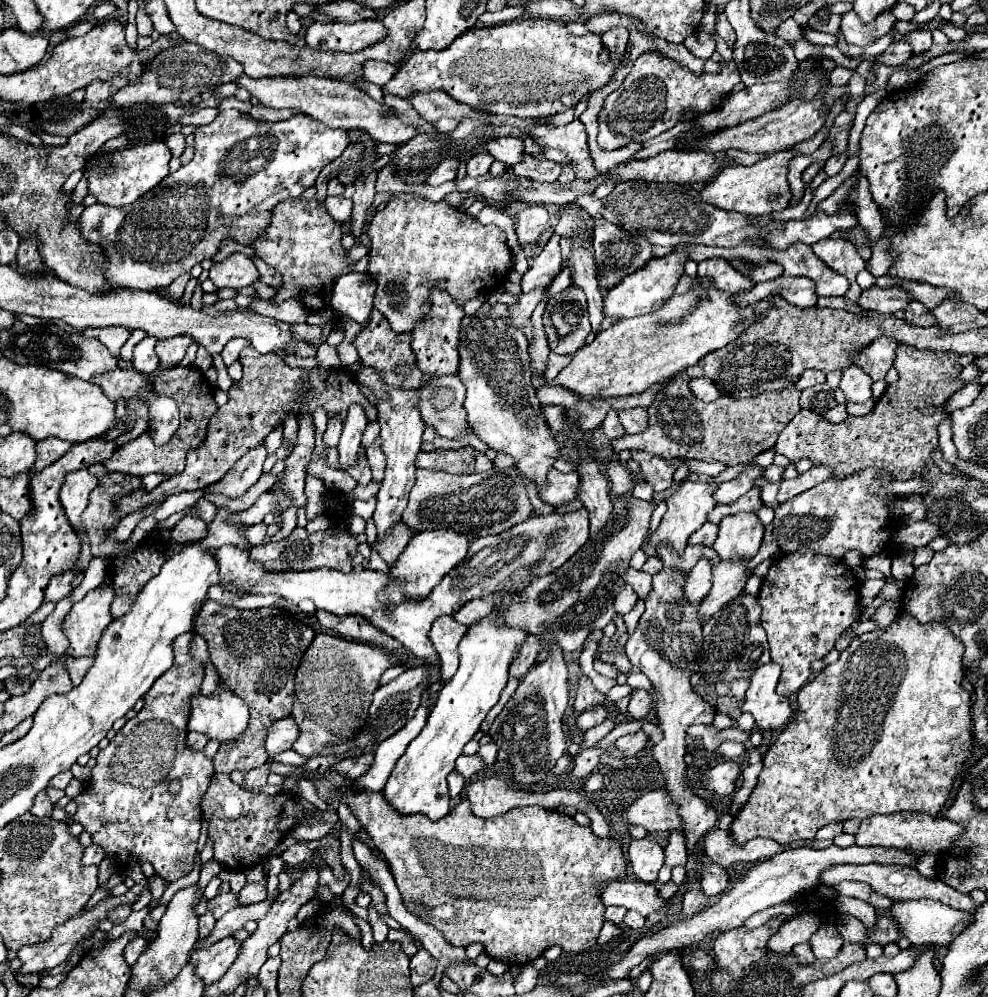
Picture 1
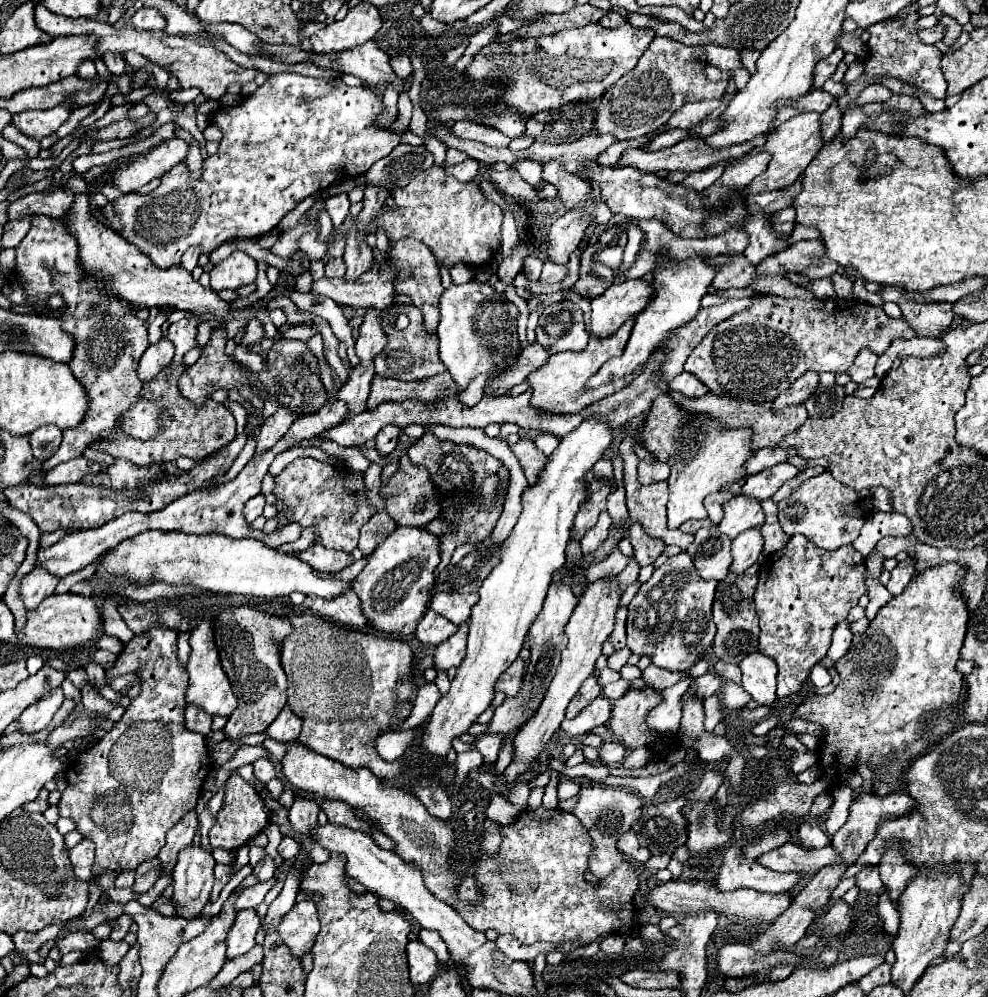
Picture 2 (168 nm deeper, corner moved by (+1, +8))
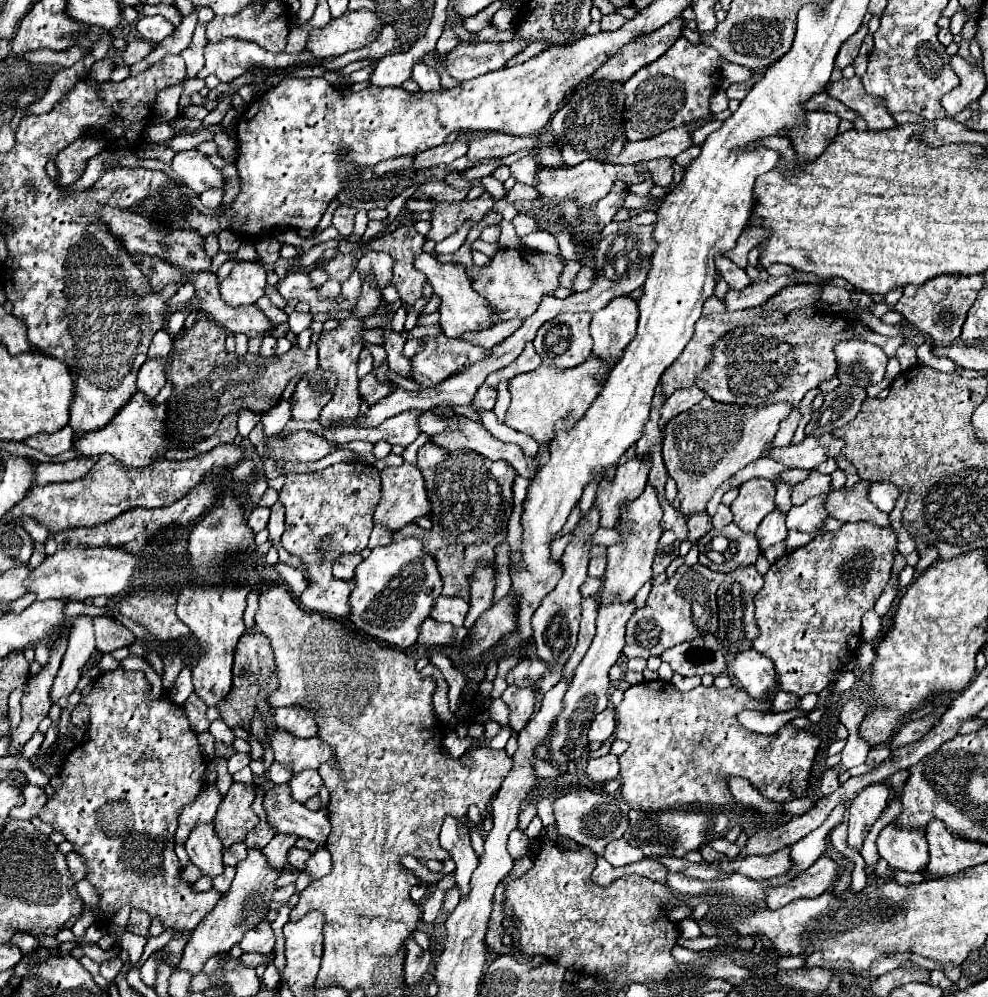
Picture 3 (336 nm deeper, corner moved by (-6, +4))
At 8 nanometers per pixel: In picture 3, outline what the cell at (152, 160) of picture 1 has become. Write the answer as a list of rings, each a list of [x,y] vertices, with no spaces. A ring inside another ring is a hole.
[[[197,149],[179,151],[171,161],[171,169],[181,177],[181,185],[193,193],[203,193],[209,187],[223,187],[221,171]]]

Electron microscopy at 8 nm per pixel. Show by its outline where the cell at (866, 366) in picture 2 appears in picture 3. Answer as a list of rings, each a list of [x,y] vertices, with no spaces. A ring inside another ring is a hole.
[[[843,341],[835,347],[839,359],[837,377],[845,385],[869,387],[885,377],[887,355],[881,347],[867,341]]]

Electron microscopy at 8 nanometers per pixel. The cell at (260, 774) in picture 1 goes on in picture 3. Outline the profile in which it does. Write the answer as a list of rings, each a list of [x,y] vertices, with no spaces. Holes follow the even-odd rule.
[[[275,761],[275,763],[269,767],[267,777],[269,777],[269,781],[273,781],[275,785],[281,785],[281,783],[287,783],[287,781],[293,777],[293,773],[291,773],[289,767],[285,769],[285,765],[279,765],[279,763]]]

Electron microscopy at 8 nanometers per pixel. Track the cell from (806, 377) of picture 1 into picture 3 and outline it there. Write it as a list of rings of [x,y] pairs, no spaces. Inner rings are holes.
[[[793,407],[793,413],[789,413],[789,417],[785,417],[785,421],[781,421],[781,427],[779,427],[779,431],[777,431],[775,439],[773,439],[771,449],[789,445],[793,433],[795,433],[795,429],[797,429],[797,425],[799,425],[799,421],[801,421],[801,409],[799,409],[799,407]]]

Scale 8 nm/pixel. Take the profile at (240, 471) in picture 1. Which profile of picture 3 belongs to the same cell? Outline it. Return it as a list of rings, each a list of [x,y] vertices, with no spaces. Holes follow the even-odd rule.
[[[317,369],[307,373],[295,387],[291,399],[291,415],[295,421],[317,421],[321,409],[331,401],[337,379],[331,371]]]

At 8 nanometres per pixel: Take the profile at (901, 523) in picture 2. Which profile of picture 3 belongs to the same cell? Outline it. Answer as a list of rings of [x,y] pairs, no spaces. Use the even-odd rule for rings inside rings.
[[[861,481],[851,491],[839,489],[829,493],[827,499],[827,511],[835,519],[847,519],[847,521],[865,521],[877,527],[891,525],[889,515],[881,513],[869,499],[867,499],[869,483]]]

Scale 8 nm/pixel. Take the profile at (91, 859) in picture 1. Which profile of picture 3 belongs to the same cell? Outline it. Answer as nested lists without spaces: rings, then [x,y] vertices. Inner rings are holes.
[[[71,851],[71,853],[67,855],[67,865],[69,865],[69,871],[73,873],[73,879],[75,879],[75,881],[85,879],[87,865],[85,865],[85,859],[83,859],[81,855],[77,855],[75,851]]]

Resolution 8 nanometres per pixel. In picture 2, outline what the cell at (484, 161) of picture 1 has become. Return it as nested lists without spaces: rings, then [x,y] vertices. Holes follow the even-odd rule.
[[[468,157],[468,159],[466,159],[466,161],[462,161],[460,165],[444,167],[444,171],[446,171],[448,175],[456,177],[456,179],[458,179],[458,181],[462,181],[462,183],[468,183],[468,181],[472,181],[472,179],[478,175],[478,167],[480,167],[480,163]]]

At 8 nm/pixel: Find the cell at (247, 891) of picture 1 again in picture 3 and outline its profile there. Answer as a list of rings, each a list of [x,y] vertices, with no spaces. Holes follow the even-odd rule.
[[[275,835],[265,847],[263,847],[263,855],[267,857],[269,865],[277,871],[283,871],[287,865],[287,851],[295,845],[297,837],[293,835]]]

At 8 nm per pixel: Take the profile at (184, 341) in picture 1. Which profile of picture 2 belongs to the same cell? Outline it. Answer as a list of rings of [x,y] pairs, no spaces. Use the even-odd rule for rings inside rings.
[[[160,339],[156,345],[150,345],[138,365],[138,377],[142,383],[152,381],[162,369],[166,369],[172,363],[174,357],[174,345],[168,339]]]

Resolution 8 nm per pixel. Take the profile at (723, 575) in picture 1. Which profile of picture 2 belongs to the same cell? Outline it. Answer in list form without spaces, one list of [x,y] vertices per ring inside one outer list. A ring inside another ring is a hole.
[[[760,527],[748,529],[746,533],[738,535],[732,541],[732,557],[734,557],[734,561],[730,565],[730,571],[732,573],[742,573],[750,565],[754,565],[758,555],[762,553],[762,545],[764,545],[764,537],[762,537]]]

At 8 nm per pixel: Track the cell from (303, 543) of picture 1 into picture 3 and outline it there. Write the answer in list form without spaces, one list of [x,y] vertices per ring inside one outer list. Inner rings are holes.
[[[351,553],[351,555],[341,555],[335,563],[333,563],[333,577],[335,579],[353,579],[357,565],[361,563],[361,555],[359,553]]]

